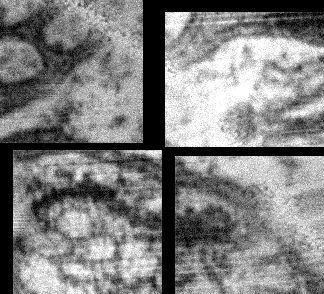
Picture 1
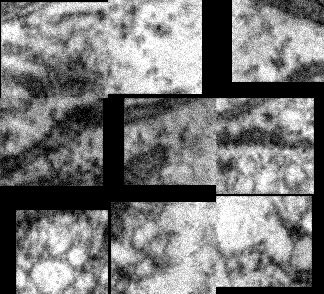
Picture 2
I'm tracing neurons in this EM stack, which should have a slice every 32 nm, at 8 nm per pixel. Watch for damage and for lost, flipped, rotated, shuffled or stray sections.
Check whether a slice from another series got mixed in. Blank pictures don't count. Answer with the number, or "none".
none

